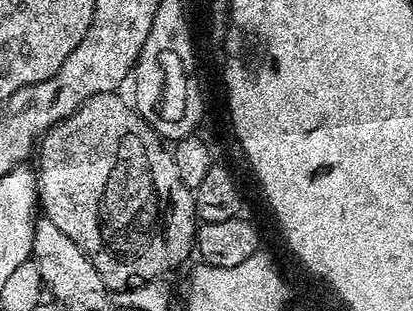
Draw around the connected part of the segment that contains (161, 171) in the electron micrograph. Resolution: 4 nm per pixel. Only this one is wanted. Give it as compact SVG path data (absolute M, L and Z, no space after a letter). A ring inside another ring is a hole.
M118 92L93 95L76 113L69 115L60 125L53 126L48 133L43 134L37 145L37 157L39 153L37 188L42 216L54 223L60 231L65 231L65 235L69 235L69 239L73 239L73 243L77 243L77 247L85 251L89 263L97 267L97 275L101 275L101 279L111 291L136 289L142 285L148 285L151 281L166 278L165 275L170 269L177 268L190 253L193 253L197 232L195 195L193 190L185 187L185 183L181 180L181 174L177 172L177 163L173 163L171 158L171 149L165 144L164 138L152 129L150 123L140 113L135 112L128 98L126 101L119 96Z

